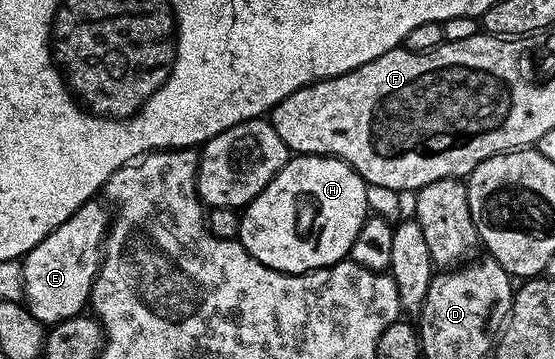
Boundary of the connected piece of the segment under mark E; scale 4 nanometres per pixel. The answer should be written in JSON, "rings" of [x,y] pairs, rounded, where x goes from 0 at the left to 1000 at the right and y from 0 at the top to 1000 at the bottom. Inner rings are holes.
{"rings":[[[168,557],[144,574],[90,657],[83,657],[40,727],[41,850],[76,903],[99,903],[133,886],[160,850],[166,786],[184,716],[195,596]]]}

